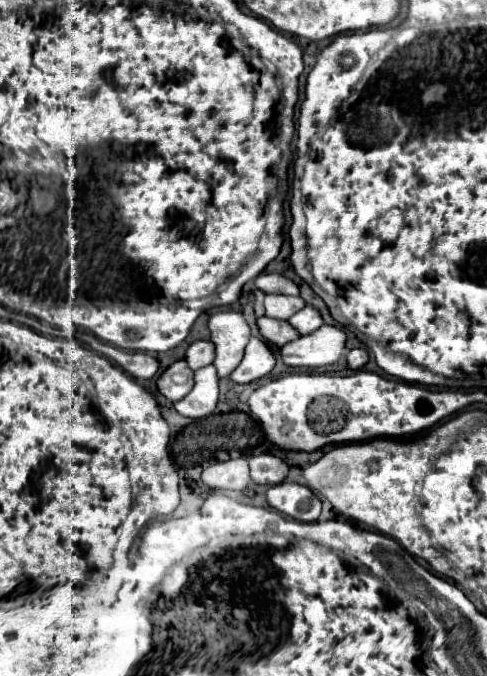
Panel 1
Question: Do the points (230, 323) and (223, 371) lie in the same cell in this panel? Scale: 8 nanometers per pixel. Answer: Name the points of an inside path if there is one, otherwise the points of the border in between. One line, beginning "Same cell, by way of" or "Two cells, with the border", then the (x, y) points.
Same cell, by way of (223, 347)

